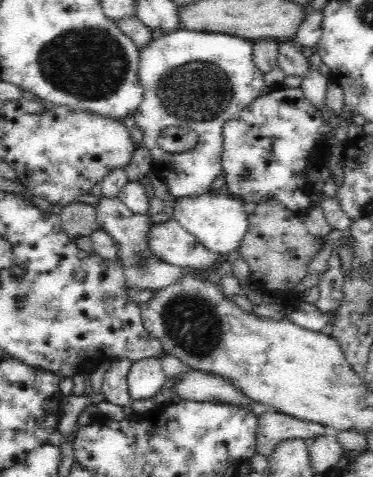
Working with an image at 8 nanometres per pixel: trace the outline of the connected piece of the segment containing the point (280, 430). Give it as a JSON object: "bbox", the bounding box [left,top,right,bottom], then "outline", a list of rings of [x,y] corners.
{"bbox":[255,411,328,456],"outline":[[[275,411],[257,416],[258,435],[255,437],[256,453],[268,456],[279,442],[304,439],[325,434],[328,428],[319,423],[307,422]]]}

